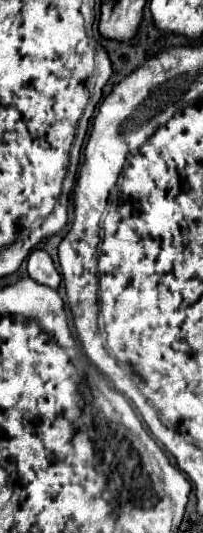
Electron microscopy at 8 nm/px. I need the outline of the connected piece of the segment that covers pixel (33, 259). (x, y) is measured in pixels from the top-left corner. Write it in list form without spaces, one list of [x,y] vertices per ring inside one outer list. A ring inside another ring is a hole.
[[[43,249],[31,251],[29,261],[27,261],[27,269],[29,269],[31,279],[35,279],[41,285],[47,285],[51,289],[57,289],[59,283],[61,283],[61,275],[57,273],[57,269],[53,265],[53,259]]]

